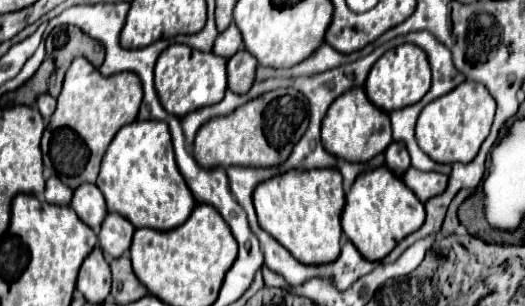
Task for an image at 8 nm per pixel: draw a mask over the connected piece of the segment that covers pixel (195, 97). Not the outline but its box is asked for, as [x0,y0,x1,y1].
[154,44,228,116]

